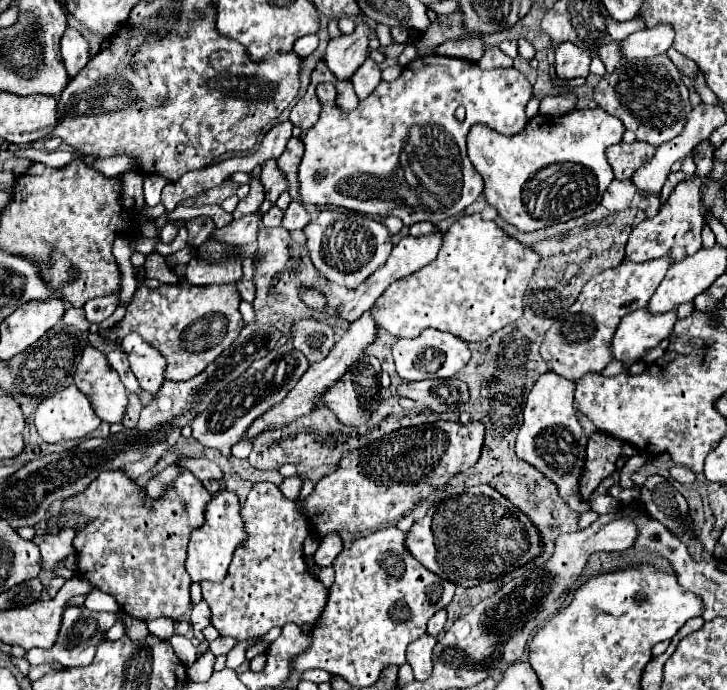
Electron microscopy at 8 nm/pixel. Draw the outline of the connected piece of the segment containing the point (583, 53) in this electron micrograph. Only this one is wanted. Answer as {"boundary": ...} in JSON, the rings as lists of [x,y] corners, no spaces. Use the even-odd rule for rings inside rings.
{"boundary":[[[561,43],[555,47],[555,71],[561,79],[587,77],[593,53],[589,49],[579,49],[573,43]]]}

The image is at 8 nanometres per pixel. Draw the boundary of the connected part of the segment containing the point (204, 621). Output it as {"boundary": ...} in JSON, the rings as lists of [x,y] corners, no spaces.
{"boundary":[[[201,601],[191,609],[191,627],[195,631],[195,637],[201,637],[201,629],[205,629],[207,625],[209,625],[209,607],[205,601]]]}

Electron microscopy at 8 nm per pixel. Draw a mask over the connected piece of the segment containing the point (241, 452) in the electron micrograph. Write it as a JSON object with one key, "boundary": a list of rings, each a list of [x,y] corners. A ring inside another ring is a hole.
{"boundary":[[[240,441],[231,448],[231,454],[237,458],[248,458],[253,447],[253,441]]]}

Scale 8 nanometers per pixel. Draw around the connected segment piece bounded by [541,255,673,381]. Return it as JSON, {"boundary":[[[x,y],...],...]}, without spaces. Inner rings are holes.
{"boundary":[[[663,255],[659,259],[649,259],[643,263],[631,263],[629,259],[625,259],[619,267],[607,269],[591,277],[585,283],[579,299],[545,333],[545,339],[541,343],[541,357],[545,359],[545,363],[551,365],[549,369],[573,381],[591,371],[601,373],[607,367],[607,363],[613,359],[611,343],[621,317],[649,303],[651,295],[663,281],[663,275],[667,273],[671,263],[673,259],[669,255]]]}

